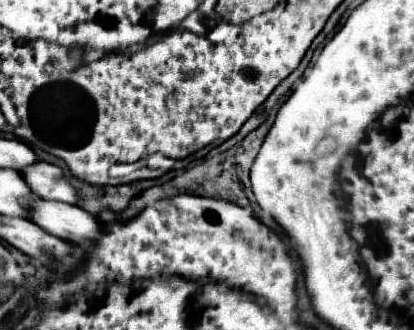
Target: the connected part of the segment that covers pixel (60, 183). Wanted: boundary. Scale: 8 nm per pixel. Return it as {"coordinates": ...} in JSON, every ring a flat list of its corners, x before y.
{"coordinates":[[34,162,20,172,24,182,32,186,32,192,44,200,60,200,66,204,76,204,78,194,62,176,62,170,48,162]]}

